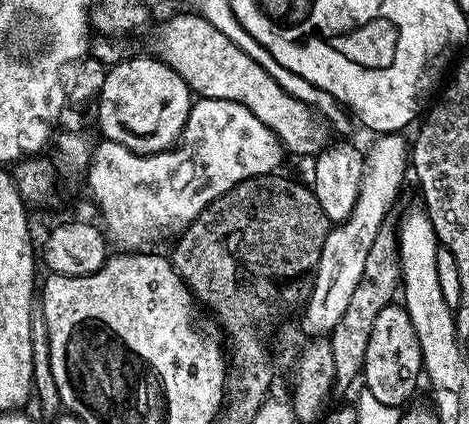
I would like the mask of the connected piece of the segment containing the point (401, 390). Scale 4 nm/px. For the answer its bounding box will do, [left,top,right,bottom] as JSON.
[362,304,424,407]

